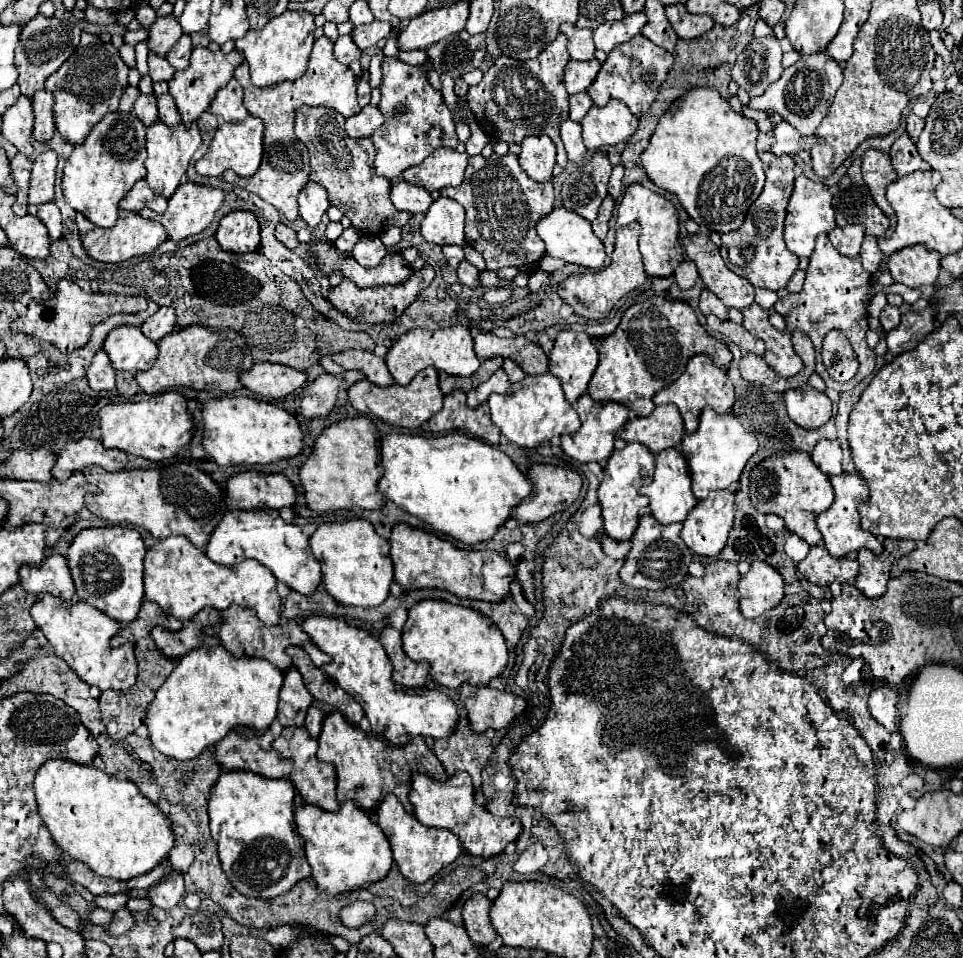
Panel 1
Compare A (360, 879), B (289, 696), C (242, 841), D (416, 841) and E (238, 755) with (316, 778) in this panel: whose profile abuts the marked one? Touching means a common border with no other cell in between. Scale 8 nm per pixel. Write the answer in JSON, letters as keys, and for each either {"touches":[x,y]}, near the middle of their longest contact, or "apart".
{"A":{"touches":[322,809]},"B":{"touches":[292,726]},"C":{"touches":[292,782]},"D":"apart","E":{"touches":[282,756]}}

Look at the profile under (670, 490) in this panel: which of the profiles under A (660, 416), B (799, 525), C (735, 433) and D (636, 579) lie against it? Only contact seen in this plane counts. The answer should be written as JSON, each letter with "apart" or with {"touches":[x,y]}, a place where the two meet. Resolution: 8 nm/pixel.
{"A":{"touches":[668,447]},"B":"apart","C":{"touches":[690,474]},"D":{"touches":[664,523]}}

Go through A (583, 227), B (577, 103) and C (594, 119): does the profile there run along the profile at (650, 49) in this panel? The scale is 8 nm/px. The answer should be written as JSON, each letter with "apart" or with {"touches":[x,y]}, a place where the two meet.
{"A":"apart","B":{"touches":[590,97]},"C":{"touches":[620,101]}}

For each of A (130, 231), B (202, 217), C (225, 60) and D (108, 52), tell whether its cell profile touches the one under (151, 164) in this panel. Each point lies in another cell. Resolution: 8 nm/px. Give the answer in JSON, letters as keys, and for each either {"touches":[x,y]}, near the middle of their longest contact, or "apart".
{"A":"apart","B":{"touches":[176,189]},"C":{"touches":[190,124]},"D":"apart"}

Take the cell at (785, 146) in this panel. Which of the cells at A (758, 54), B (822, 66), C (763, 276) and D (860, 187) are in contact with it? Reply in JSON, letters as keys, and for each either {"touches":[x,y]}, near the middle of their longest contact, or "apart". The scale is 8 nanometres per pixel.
{"A":"apart","B":{"touches":[796,128]},"C":{"touches":[782,155]},"D":"apart"}

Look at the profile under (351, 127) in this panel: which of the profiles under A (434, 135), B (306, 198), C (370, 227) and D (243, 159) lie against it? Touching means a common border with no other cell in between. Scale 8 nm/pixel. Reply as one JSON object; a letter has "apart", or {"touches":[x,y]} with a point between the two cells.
{"A":{"touches":[382,122]},"B":"apart","C":{"touches":[352,137]},"D":"apart"}

